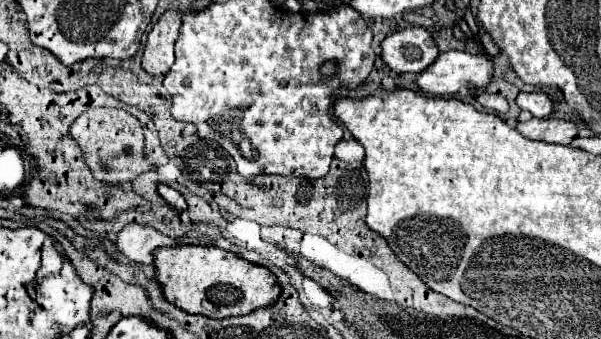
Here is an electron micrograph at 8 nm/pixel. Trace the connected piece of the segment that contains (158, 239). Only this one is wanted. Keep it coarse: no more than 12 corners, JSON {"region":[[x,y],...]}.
{"region":[[128,225],[116,239],[134,263],[154,263],[154,249],[176,239],[154,227]]}

